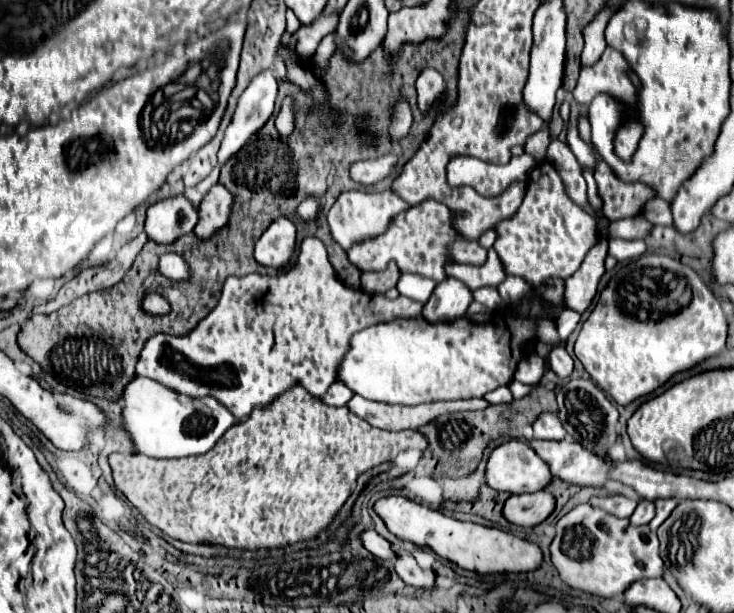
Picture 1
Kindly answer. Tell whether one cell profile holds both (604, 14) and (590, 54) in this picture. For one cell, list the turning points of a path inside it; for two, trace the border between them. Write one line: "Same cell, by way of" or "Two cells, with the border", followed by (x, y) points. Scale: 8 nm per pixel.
Same cell, by way of (589, 50)

